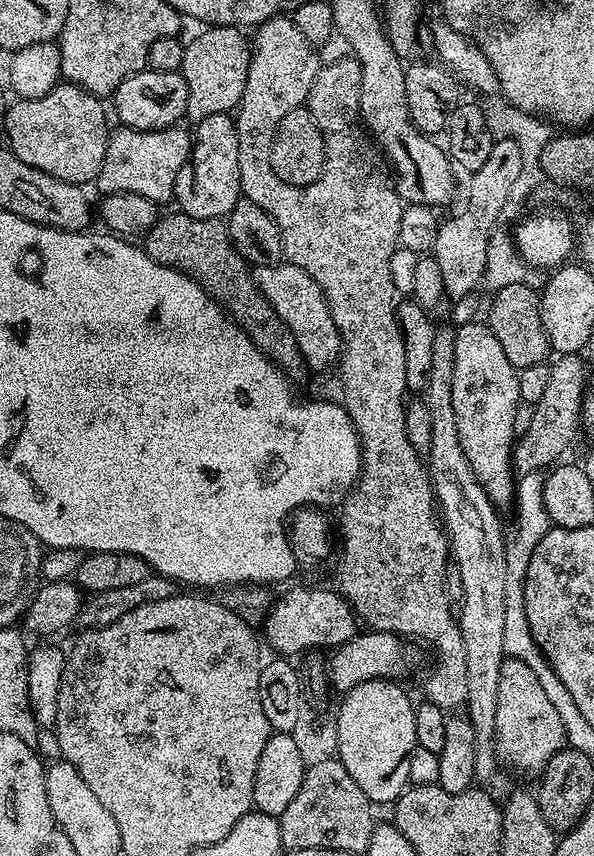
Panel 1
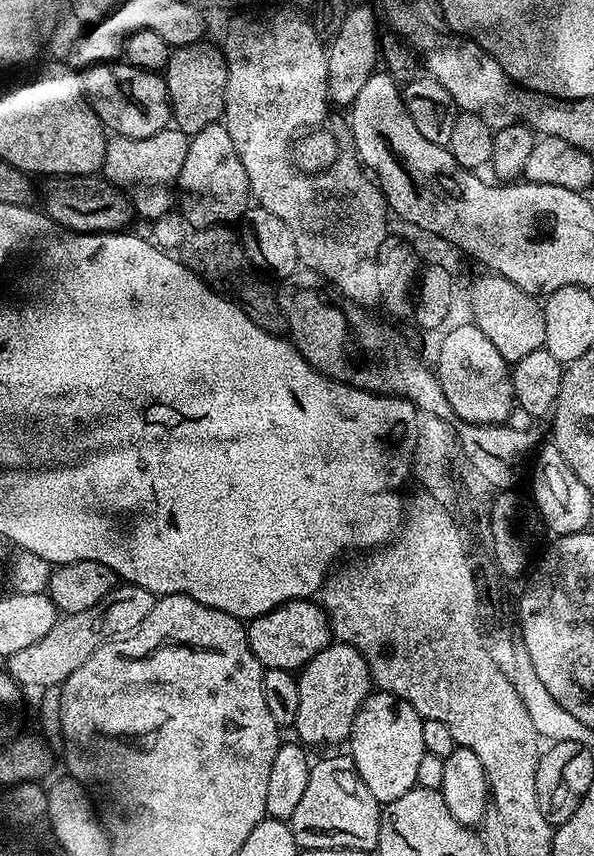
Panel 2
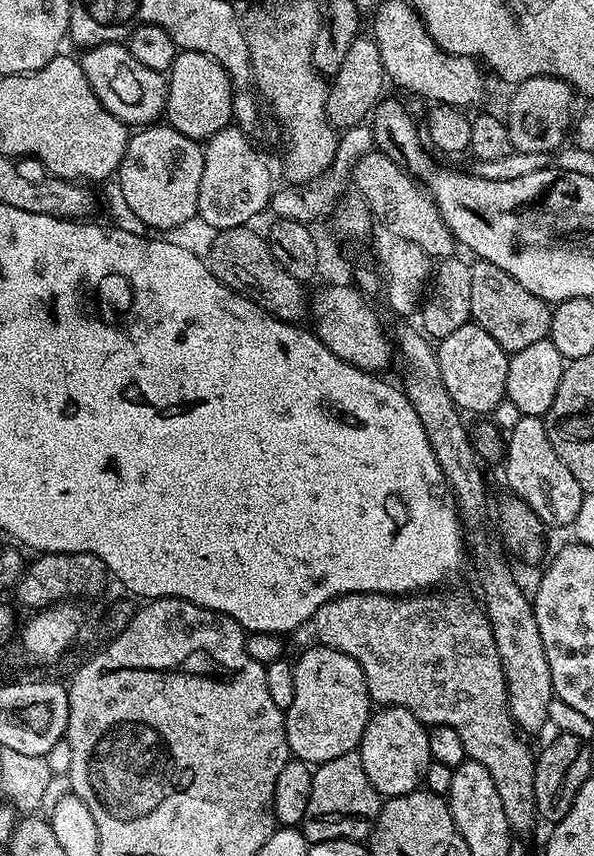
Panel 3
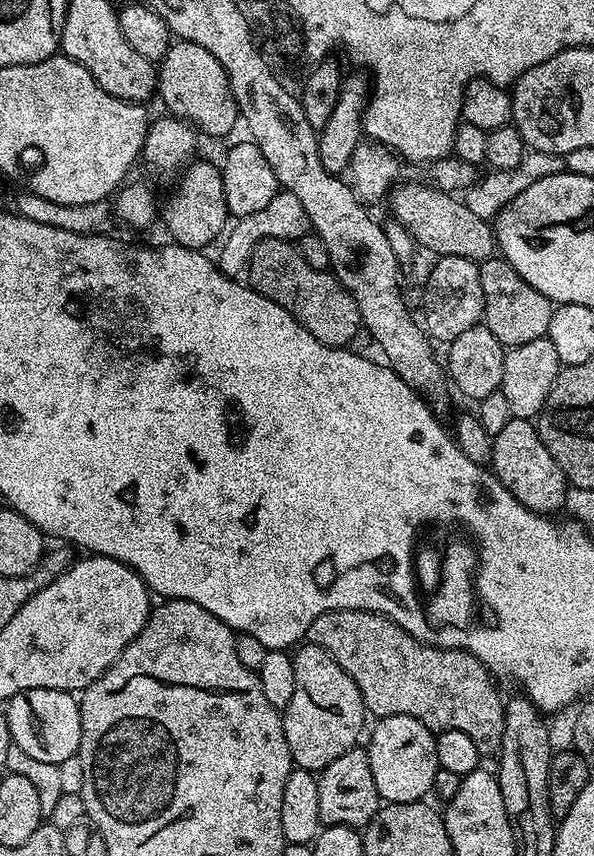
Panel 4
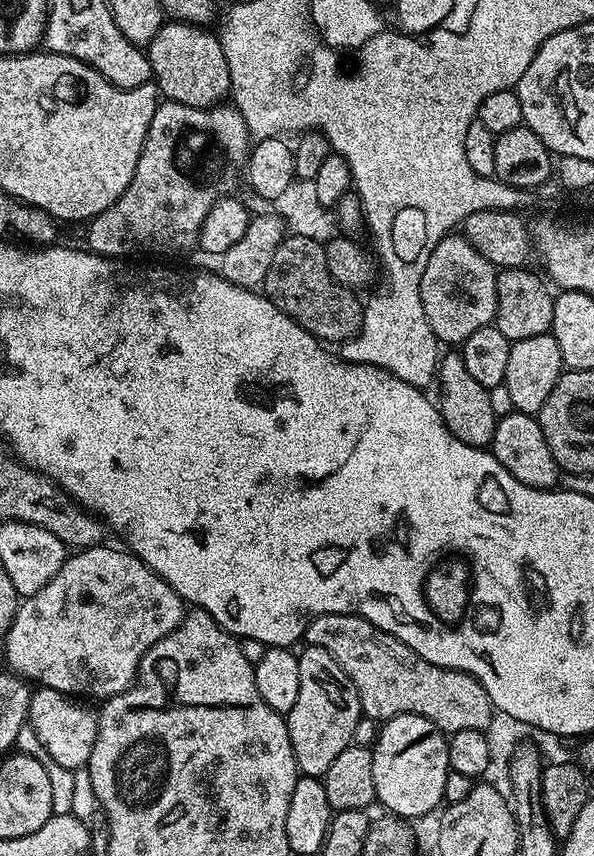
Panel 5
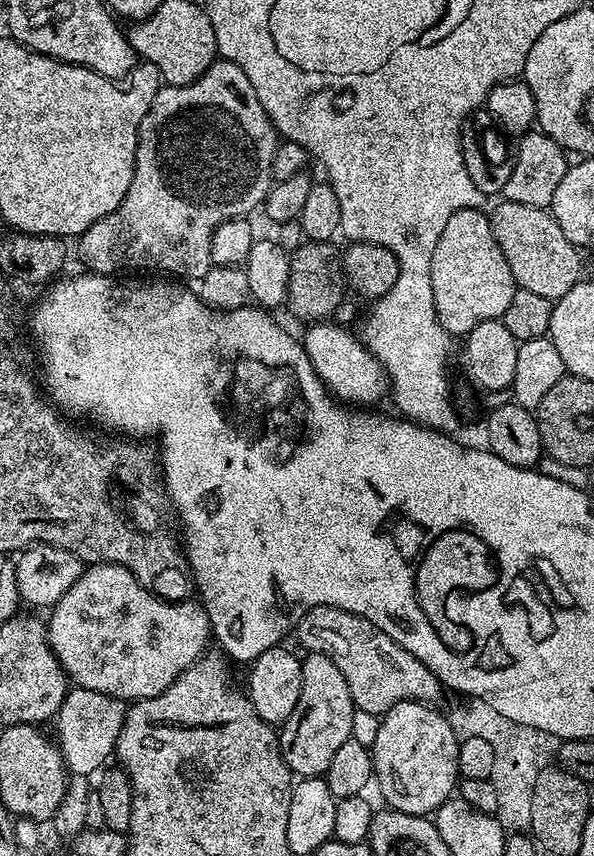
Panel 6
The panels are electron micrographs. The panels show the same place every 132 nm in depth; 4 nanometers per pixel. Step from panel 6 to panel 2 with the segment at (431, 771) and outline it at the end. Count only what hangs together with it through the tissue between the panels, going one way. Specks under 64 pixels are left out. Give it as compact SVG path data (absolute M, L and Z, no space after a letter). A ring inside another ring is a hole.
M373 690L362 702L352 723L350 755L362 782L366 782L370 794L374 794L381 805L394 802L394 798L402 798L402 794L417 787L418 765L425 751L423 725L424 720L418 710L393 692Z

